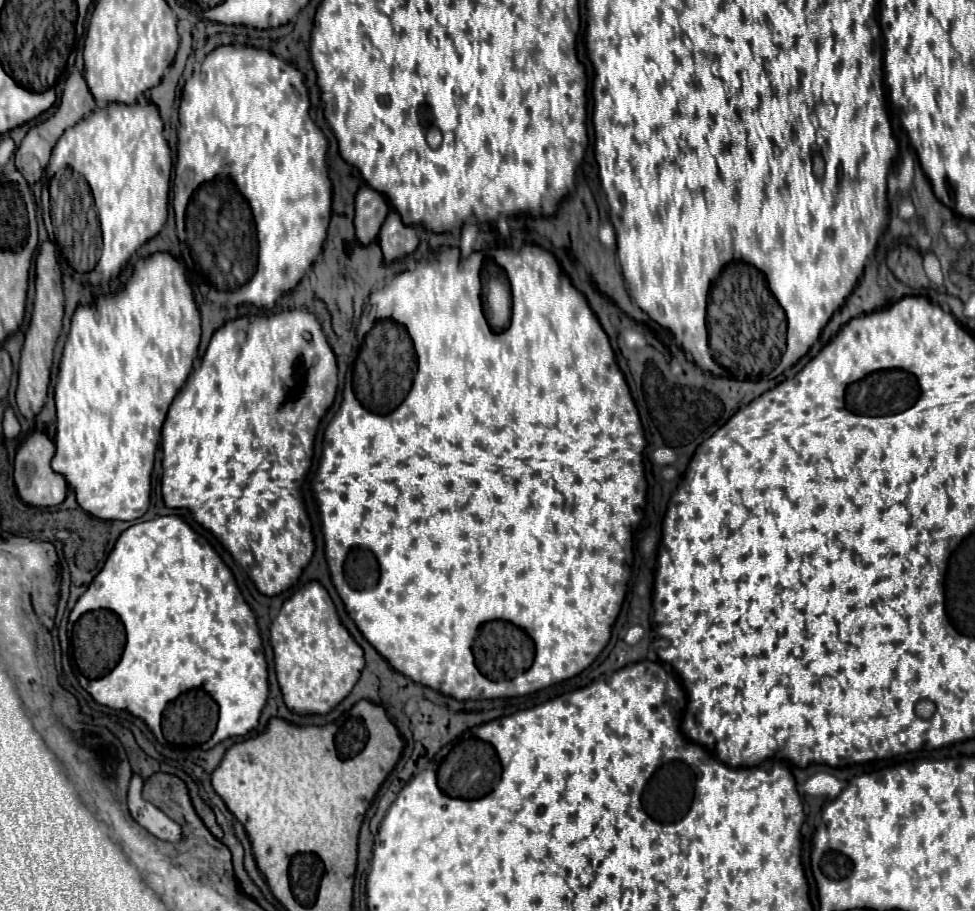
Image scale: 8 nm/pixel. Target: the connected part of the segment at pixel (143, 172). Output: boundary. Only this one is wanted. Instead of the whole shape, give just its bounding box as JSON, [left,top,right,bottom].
[48,103,171,285]

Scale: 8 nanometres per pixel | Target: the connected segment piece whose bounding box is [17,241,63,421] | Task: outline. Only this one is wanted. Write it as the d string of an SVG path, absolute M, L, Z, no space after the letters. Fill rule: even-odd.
M45 241L39 249L39 255L35 259L35 301L33 301L33 315L31 325L25 335L25 343L21 349L21 367L19 367L19 387L17 387L17 407L21 415L27 421L33 421L35 415L41 411L47 387L49 387L49 375L51 375L51 361L53 361L53 349L61 331L61 319L63 319L63 289L61 289L61 273L55 259L55 245L51 241Z

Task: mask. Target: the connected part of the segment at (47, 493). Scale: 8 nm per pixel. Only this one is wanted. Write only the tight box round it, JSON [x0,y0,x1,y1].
[13,431,67,507]

